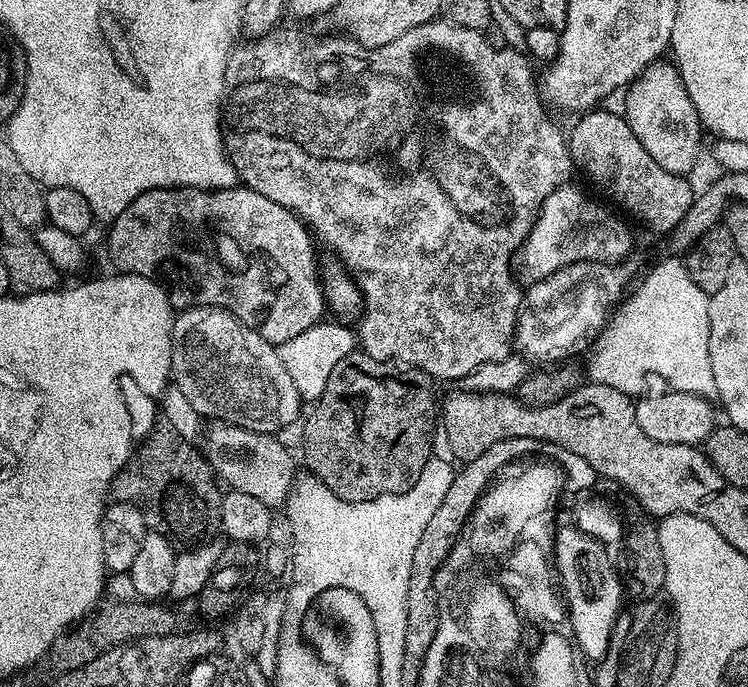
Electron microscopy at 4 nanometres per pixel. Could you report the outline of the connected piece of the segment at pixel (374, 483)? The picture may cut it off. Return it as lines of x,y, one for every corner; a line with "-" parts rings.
353,350
350,354
346,354
346,358
342,358
342,362
338,362
338,366
334,366
334,370
327,372
323,380
324,389
321,390
320,397
317,398
316,405
312,408
312,413
309,416
307,413
302,420
302,425
304,424
304,464
308,467
305,469
311,475
318,477
334,494
338,494
338,498
350,502
373,500
386,494
398,494
410,490
410,486
418,482
418,474
422,474
426,462
433,459
434,433
432,433
432,427
435,424
437,427
438,424
438,396
436,400
436,392
432,389
434,387
432,377
417,368
398,364
395,360
375,360
367,356
363,350

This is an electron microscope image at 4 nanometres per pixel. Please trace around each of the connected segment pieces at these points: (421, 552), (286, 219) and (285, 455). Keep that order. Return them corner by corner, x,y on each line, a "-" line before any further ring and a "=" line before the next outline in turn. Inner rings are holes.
502,438
502,442
494,442
494,446
490,446
490,450
482,450
482,454
478,454
478,458
467,461
466,468
468,468
468,472
457,471
453,475
453,488
446,490
446,498
442,498
441,504
438,505
438,510
434,510
434,515
430,518
430,522
426,522
425,536
418,538
418,546
414,546
414,558
410,562
410,574
418,576
420,590
424,590
424,580
436,580
436,575
442,566
442,562
446,562
446,558
450,554
454,542
462,534
464,524
470,518
474,506
480,501
480,497
488,491
493,481
505,471
503,468
511,460
521,459
520,461
523,461
525,458
543,457
547,463
558,466
562,464
561,460
562,458
564,459
565,454
562,446
547,444
534,438
-
455,487
462,487
470,496
459,492
=
237,186
235,188
155,188
149,192
143,192
138,198
134,198
134,202
130,202
130,206
126,206
126,210
122,210
122,214
118,214
118,218
111,221
110,227
112,228
108,232
108,252
112,255
113,269
119,270
124,274
131,274
134,276
151,276
153,278
161,278
160,276
165,276
166,279
172,283
172,288
170,287
170,299
172,302
173,309
183,310
186,308
224,308
230,314
234,314
239,318
243,324
253,328
258,334
262,334
262,338
266,338
277,346
290,342
290,338
298,338
298,334
302,334
302,330
310,330
310,326
321,323
325,319
324,312
326,314
326,303
324,295
324,286
322,283
321,273
316,272
316,250
312,246
312,240
314,241
313,233
310,231
308,225
292,212
286,206
278,206
278,202
270,202
270,198
265,198
262,194
258,194
252,188
246,188
243,186
=
212,422
203,429
202,451
221,485
234,492
250,494
276,510
279,504
281,507
287,501
298,475
296,464
280,438
271,432
255,432
242,426

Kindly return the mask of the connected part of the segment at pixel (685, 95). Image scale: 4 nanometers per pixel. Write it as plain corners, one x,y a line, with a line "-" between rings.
664,63
652,64
628,85
623,117
628,121
630,130
634,130
634,138
642,142
646,154
650,154
650,158
654,158
654,162
658,162
662,170
670,170
670,174
684,176
696,164
696,155
700,152
702,125
700,115
692,105
690,94
675,63

